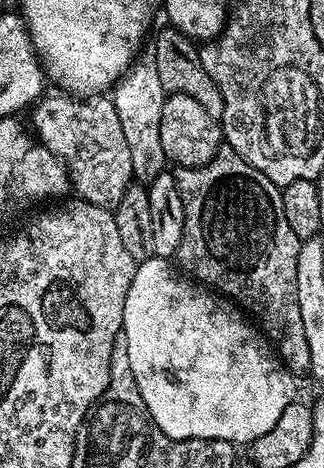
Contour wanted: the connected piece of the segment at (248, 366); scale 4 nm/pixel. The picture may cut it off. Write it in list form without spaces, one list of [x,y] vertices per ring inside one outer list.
[[[153,256],[139,262],[134,271],[134,283],[130,283],[130,291],[126,295],[124,308],[124,327],[126,335],[126,355],[130,355],[130,371],[134,375],[134,383],[138,383],[138,391],[150,411],[152,421],[170,439],[185,441],[186,439],[222,439],[233,443],[251,443],[258,435],[266,435],[274,423],[278,423],[282,411],[297,396],[293,374],[288,372],[285,365],[276,356],[269,340],[259,328],[233,302],[201,287],[195,280],[178,272],[177,266],[171,260]]]

